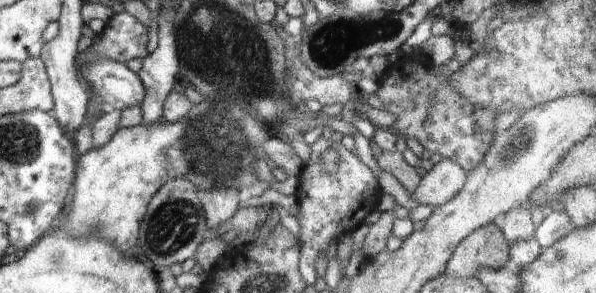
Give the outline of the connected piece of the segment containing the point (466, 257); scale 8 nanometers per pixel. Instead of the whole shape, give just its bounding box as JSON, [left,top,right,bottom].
[445,223,510,277]

